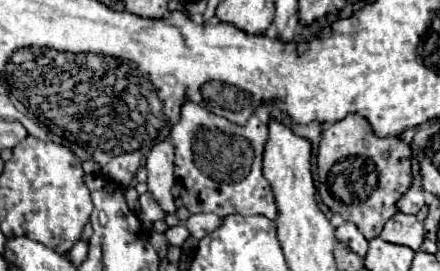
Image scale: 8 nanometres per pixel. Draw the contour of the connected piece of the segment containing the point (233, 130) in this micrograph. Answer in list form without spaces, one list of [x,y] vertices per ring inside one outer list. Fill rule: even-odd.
[[[185,101],[181,117],[171,129],[175,145],[175,177],[181,191],[181,201],[189,213],[217,213],[217,215],[263,215],[277,217],[277,205],[267,179],[261,173],[263,145],[267,141],[267,125],[257,115],[251,115],[245,125],[231,123],[205,107]]]

